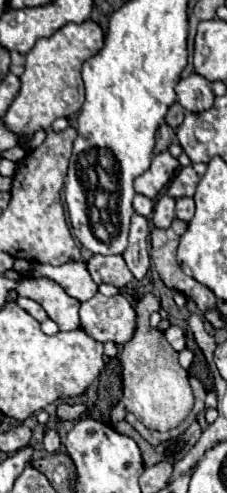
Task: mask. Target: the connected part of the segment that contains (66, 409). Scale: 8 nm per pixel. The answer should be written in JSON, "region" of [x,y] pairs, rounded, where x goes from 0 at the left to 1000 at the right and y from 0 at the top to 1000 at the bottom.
{"region":[[[330,815],[330,819],[260,819],[251,824],[251,844],[273,854],[308,854],[366,846],[383,836],[383,824],[366,815]]]}

